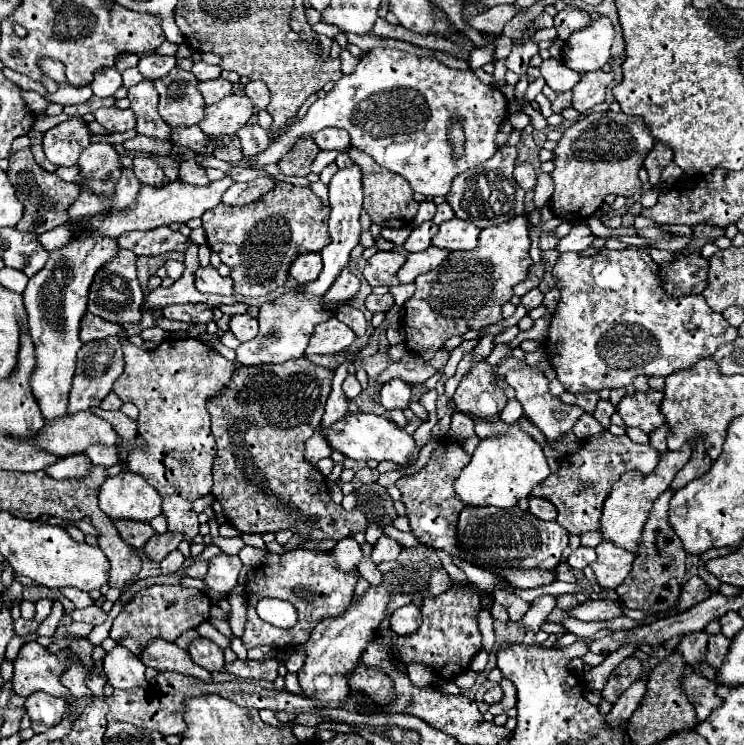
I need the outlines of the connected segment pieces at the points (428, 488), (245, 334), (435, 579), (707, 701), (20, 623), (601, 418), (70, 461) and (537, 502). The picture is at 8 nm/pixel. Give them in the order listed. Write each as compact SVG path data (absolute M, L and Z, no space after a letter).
M442 436L428 464L414 474L404 474L396 482L396 488L402 492L402 502L406 506L406 518L410 520L412 534L416 536L420 544L434 548L434 550L444 550L450 556L458 556L468 562L474 562L474 558L468 556L458 546L458 540L456 540L456 524L458 524L460 508L464 508L464 504L456 498L456 492L452 486L468 462L470 462L470 456L464 452L464 448L456 444L454 440Z
M236 314L230 318L230 330L240 342L248 342L258 332L258 320L250 314Z
M436 568L436 570L432 570L432 574L430 574L430 590L422 592L420 598L434 598L434 596L446 592L450 586L452 586L452 580L450 580L450 576L444 572L444 568Z
M694 672L686 674L684 676L684 690L686 690L686 696L690 700L690 704L696 708L696 714L698 714L698 720L706 720L708 714L716 708L720 708L722 700L716 696L716 684L710 682L708 678L704 676L698 676Z
M18 618L16 624L14 624L14 628L16 628L16 634L26 636L26 634L30 634L30 632L36 632L36 630L40 628L40 624L38 624L36 620L24 620L24 618Z
M600 400L592 416L594 416L594 418L596 418L604 428L608 428L608 426L610 426L610 416L612 416L614 412L616 412L616 408L612 406L610 400Z
M86 454L80 456L62 456L56 460L56 464L46 468L46 474L56 478L56 480L66 480L66 478L80 478L88 474L92 462Z
M530 496L528 502L530 502L530 512L532 512L536 518L540 518L540 520L556 520L556 508L554 508L548 500Z

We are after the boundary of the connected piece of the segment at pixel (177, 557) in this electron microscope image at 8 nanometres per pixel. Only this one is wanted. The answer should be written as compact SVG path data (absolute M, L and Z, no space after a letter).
M172 550L172 552L160 562L160 570L162 570L162 574L172 574L172 572L176 572L176 570L182 566L182 562L184 562L182 552L180 552L180 550Z

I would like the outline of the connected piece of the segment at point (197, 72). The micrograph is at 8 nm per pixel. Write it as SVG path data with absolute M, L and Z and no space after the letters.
M194 62L194 66L192 66L192 74L198 80L214 80L220 76L220 72L222 72L220 66L210 66L206 62Z

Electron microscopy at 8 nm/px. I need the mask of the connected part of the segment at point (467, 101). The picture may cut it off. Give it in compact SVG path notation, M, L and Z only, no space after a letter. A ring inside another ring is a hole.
M372 48L370 52L366 52L362 56L362 60L358 62L358 66L352 74L342 76L324 98L318 98L308 108L306 116L300 122L292 120L288 130L282 132L280 138L274 140L270 144L270 148L266 152L258 154L254 160L260 164L278 162L280 158L284 158L284 154L288 154L288 150L296 144L298 138L314 134L322 128L334 126L334 128L348 130L348 134L352 138L352 146L370 154L380 166L388 168L390 172L404 176L414 192L420 192L430 198L446 196L450 192L452 180L458 174L484 164L486 160L492 158L492 154L496 154L496 150L498 150L496 134L498 134L498 126L504 118L506 118L504 94L498 88L480 82L474 72L448 68L432 58L420 58L420 56L406 54L406 52L394 50L394 48ZM448 114L450 114L450 122L458 120L462 126L462 132L464 132L464 154L462 156L456 156L452 152L450 138L448 138Z

